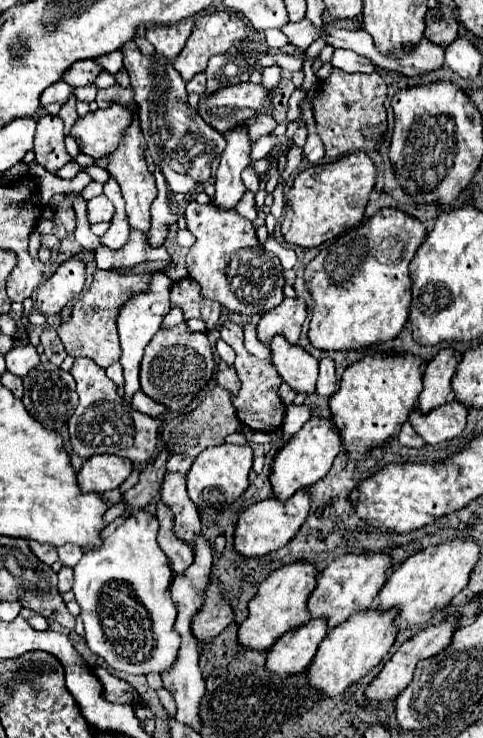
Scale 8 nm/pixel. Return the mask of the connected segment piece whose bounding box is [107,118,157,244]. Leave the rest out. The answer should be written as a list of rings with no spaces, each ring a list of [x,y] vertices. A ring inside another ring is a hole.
[[[135,118],[133,124],[131,124],[131,128],[125,132],[119,148],[109,156],[107,172],[111,176],[115,176],[115,180],[121,186],[121,192],[123,192],[123,198],[125,198],[125,208],[127,208],[127,218],[129,218],[129,228],[141,232],[143,238],[145,238],[145,242],[149,244],[149,240],[147,240],[147,230],[151,230],[151,216],[149,216],[151,212],[149,212],[149,206],[155,200],[157,186],[155,186],[155,178],[149,172],[147,162],[145,162],[145,148],[147,146],[145,146],[145,140],[143,140],[143,134],[141,134],[141,128],[139,128],[139,120]]]

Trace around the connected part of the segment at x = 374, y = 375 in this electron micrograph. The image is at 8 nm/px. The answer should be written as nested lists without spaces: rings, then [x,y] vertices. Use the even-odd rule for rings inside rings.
[[[413,354],[365,356],[361,362],[345,370],[339,390],[329,400],[329,410],[351,460],[365,460],[373,448],[379,448],[399,436],[399,428],[409,420],[411,410],[415,410],[417,396],[421,394],[421,376],[423,360]]]

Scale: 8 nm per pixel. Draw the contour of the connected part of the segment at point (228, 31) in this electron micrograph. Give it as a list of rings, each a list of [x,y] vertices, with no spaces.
[[[213,12],[213,14],[205,14],[195,22],[195,28],[191,32],[191,40],[187,40],[183,52],[173,60],[173,66],[181,72],[183,80],[187,82],[191,76],[205,72],[207,62],[211,56],[215,54],[223,54],[227,52],[231,46],[241,44],[243,38],[247,38],[247,24],[245,20],[237,14],[237,12]]]

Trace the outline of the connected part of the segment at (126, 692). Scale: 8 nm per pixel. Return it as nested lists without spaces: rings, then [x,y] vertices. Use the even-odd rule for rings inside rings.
[[[93,668],[95,676],[101,680],[103,690],[107,700],[111,702],[131,702],[133,700],[133,692],[127,688],[127,684],[115,676],[111,676],[107,670],[103,668]]]

